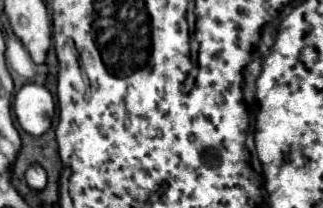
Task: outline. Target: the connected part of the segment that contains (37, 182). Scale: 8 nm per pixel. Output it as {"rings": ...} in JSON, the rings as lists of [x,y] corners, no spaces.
{"rings":[[[31,165],[29,171],[25,173],[25,179],[33,191],[43,191],[47,185],[47,173],[41,165]]]}

